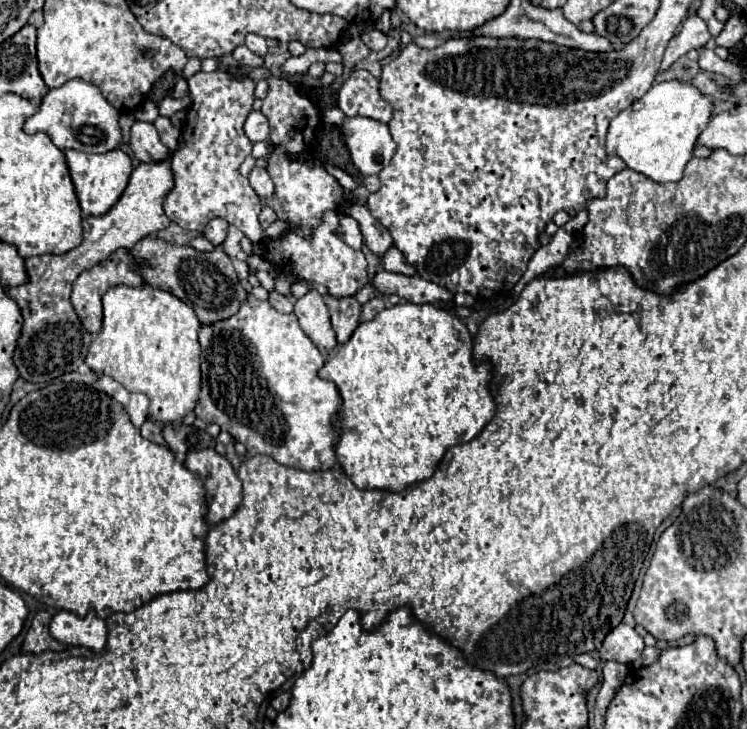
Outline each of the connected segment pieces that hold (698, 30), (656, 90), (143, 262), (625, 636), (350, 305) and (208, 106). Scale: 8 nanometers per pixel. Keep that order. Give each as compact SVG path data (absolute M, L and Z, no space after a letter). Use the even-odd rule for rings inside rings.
M687 18L683 22L683 28L681 32L671 40L671 44L667 46L665 50L665 56L663 56L663 62L661 62L661 70L659 72L667 72L671 68L673 62L677 62L683 54L687 54L689 50L699 50L703 48L707 42L709 42L711 34L709 34L709 28L707 28L707 22L701 20L701 18Z
M677 80L653 84L643 98L639 98L629 108L625 108L617 118L613 118L607 132L607 154L619 156L627 164L627 168L645 174L653 182L677 182L683 176L685 164L693 156L693 144L697 136L705 130L711 118L711 108L713 104L691 84L683 84Z
M147 236L133 246L131 254L135 258L135 270L143 276L145 282L181 298L187 306L195 308L199 320L205 324L233 316L245 300L247 292L241 288L233 264L225 254L223 246L215 246L215 250L211 252L199 252L191 246L177 246ZM203 254L205 254L205 280L203 280Z
M619 624L617 628L613 628L607 634L599 654L601 654L601 660L615 660L621 664L633 664L641 656L643 648L645 648L645 642L635 632L635 628L627 626L627 624Z
M325 296L325 304L329 306L331 312L331 324L335 328L339 344L347 342L355 328L359 326L359 316L361 316L361 304L355 298L341 298L335 300L331 296Z
M217 70L211 74L197 72L187 78L187 84L197 122L193 122L191 144L185 144L185 148L177 150L171 158L175 186L163 202L163 210L171 222L197 234L203 234L211 218L221 216L229 224L235 224L251 242L259 242L263 238L259 224L261 198L251 188L249 180L239 174L241 162L253 148L253 142L245 136L243 124L255 100L255 82L249 76L235 78L225 70Z

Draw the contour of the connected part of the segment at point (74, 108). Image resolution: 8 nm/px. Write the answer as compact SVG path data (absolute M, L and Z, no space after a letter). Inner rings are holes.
M69 80L63 86L49 90L41 100L39 110L25 120L23 132L45 132L61 150L73 148L81 152L109 152L121 146L119 112L103 98L97 86L83 80Z

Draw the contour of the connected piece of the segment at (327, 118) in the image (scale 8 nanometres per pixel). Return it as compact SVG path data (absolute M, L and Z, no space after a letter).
M337 106L327 108L327 110L321 112L321 120L323 120L325 124L341 124L345 118L347 118L347 116L345 116Z

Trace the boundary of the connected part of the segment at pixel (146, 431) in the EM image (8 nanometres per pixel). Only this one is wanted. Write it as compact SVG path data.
M147 418L147 420L143 422L143 426L141 426L141 436L143 436L143 438L147 438L147 440L151 440L151 442L163 444L161 428L159 428L159 426L157 426L157 422L155 422L155 420L151 420L151 418Z

